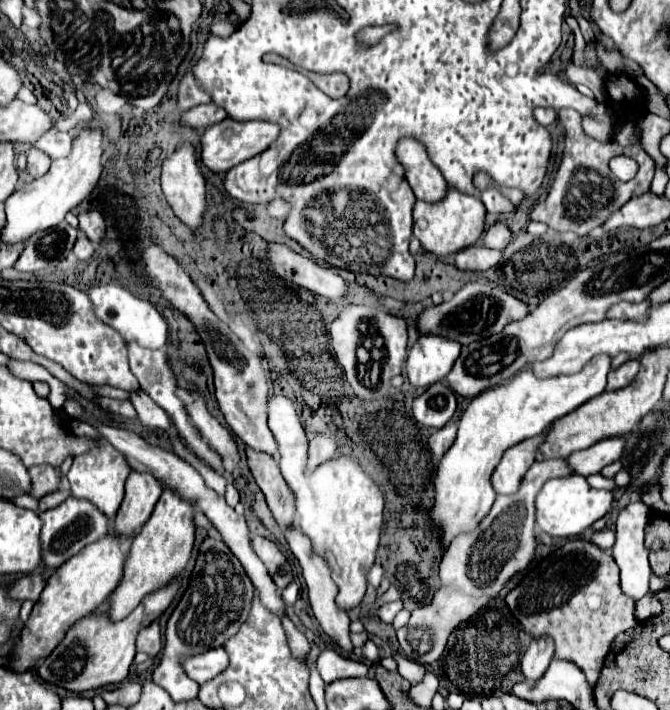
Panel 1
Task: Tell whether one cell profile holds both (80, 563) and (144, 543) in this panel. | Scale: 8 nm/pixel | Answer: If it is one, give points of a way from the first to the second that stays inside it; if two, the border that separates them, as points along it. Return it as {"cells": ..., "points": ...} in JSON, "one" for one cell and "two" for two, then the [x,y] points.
{"cells":"two","points":[[106,606],[111,594],[116,592],[116,589],[120,586],[128,558],[128,548]]}

